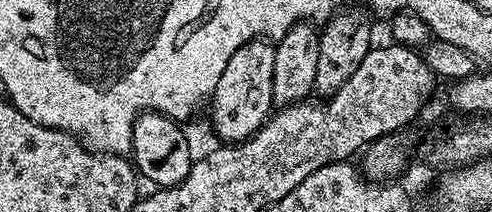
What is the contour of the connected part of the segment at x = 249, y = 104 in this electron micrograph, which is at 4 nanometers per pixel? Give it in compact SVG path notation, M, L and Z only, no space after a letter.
M262 38L253 39L247 45L235 49L231 61L227 61L219 85L211 96L213 103L213 131L225 145L242 143L265 126L266 119L274 110L271 84L275 73L275 46Z

